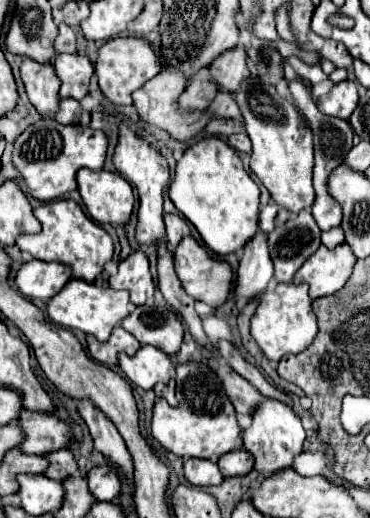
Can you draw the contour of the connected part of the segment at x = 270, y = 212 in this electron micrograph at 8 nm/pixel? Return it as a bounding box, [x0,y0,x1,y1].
[259,201,277,233]

